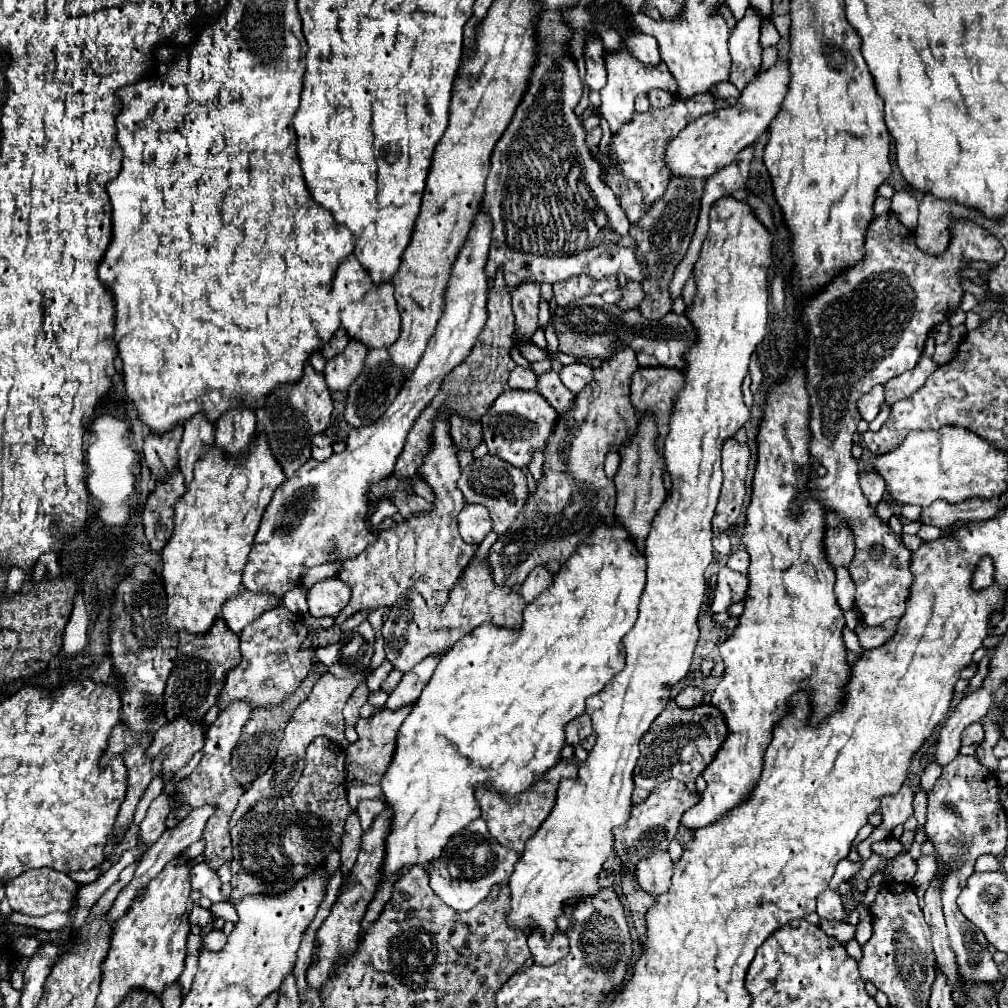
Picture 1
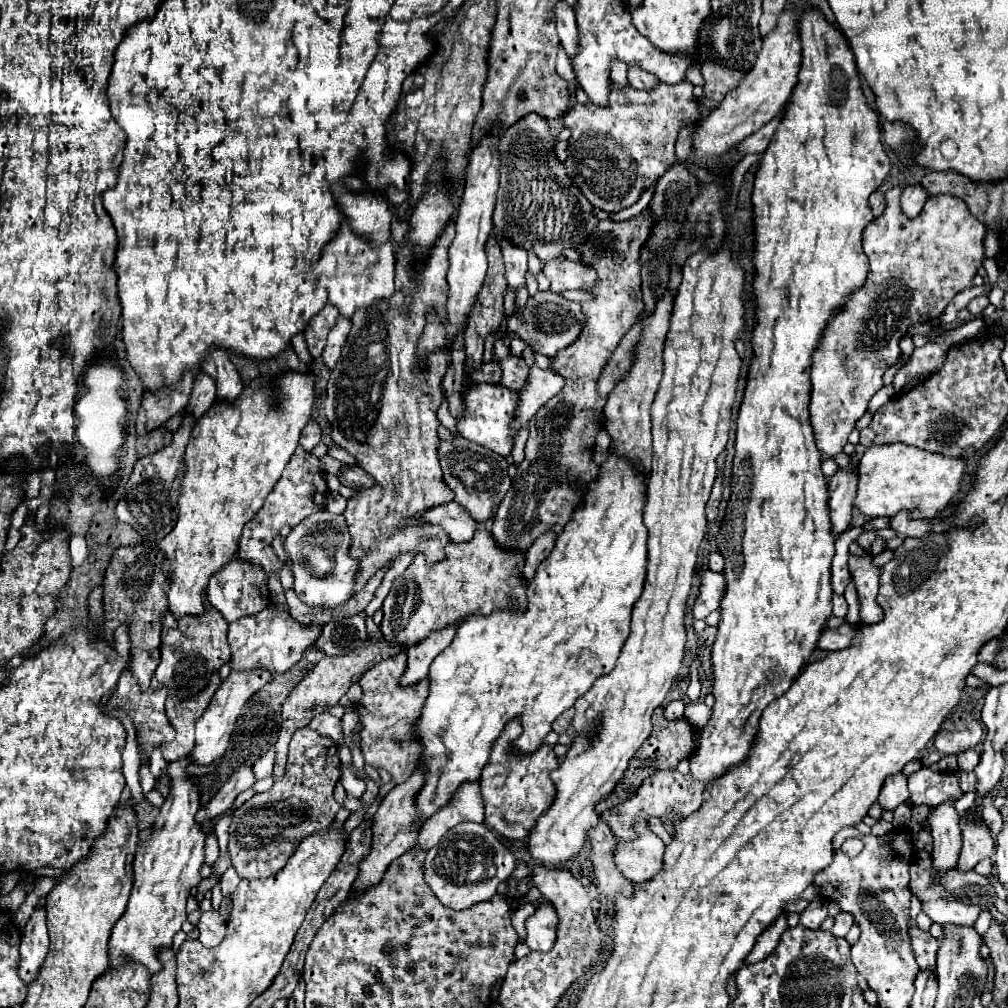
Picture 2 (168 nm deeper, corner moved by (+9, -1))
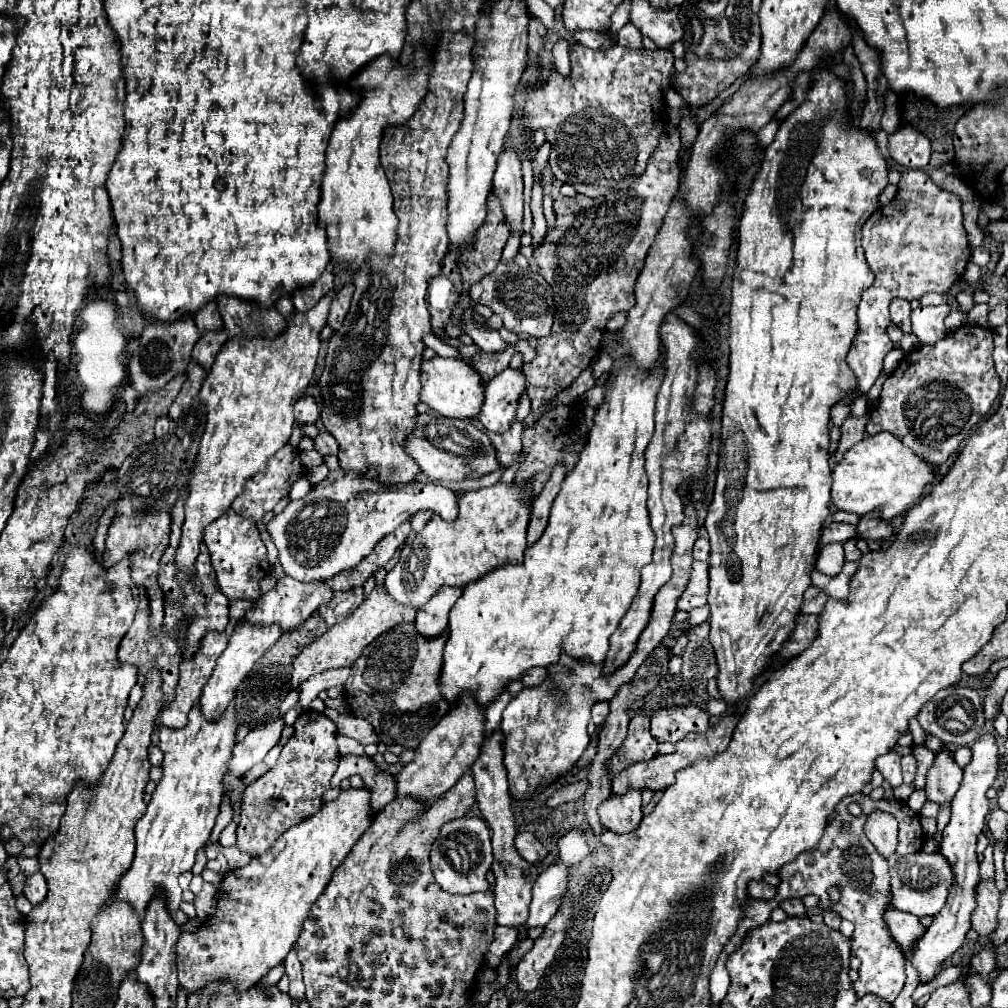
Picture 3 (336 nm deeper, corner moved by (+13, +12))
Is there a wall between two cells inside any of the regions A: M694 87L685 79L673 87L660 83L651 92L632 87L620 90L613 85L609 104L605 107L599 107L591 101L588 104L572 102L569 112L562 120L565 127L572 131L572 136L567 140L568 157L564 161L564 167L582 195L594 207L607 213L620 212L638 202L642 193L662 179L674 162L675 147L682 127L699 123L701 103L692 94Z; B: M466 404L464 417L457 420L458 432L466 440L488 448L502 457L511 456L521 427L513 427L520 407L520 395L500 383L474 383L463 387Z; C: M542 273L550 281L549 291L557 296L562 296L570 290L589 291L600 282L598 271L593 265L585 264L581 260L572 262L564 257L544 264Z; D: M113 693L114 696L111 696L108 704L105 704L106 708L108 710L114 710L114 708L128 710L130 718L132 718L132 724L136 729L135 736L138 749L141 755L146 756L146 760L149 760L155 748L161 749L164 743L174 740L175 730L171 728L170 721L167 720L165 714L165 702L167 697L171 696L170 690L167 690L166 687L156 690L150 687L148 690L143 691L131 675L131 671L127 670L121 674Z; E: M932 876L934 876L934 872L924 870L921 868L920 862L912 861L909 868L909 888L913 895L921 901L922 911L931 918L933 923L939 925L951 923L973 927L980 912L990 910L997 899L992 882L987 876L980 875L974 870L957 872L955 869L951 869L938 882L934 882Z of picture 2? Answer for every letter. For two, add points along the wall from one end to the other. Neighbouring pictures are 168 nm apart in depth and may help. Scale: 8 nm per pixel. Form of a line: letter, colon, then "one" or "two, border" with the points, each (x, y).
A: one
B: one
C: one
D: one
E: one

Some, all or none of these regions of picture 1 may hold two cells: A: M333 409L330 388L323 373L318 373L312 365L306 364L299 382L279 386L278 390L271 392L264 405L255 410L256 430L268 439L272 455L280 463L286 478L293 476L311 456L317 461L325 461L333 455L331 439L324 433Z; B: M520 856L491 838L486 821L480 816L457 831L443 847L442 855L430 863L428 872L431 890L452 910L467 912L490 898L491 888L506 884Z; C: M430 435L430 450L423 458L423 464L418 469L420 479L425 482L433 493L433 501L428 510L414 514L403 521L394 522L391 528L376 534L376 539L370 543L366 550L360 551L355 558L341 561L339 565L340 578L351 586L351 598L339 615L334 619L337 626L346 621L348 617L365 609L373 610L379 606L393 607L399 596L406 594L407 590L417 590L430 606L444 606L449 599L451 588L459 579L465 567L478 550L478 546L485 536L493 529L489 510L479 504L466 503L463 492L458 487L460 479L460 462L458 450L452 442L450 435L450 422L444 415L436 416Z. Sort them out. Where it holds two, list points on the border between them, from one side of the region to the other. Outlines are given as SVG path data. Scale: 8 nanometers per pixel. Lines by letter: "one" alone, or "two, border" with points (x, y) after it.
A: two, border (323, 432), (318, 432), (311, 439), (311, 455)
B: one
C: two, border (466, 503), (457, 515), (457, 532), (465, 542), (471, 542), (477, 546)

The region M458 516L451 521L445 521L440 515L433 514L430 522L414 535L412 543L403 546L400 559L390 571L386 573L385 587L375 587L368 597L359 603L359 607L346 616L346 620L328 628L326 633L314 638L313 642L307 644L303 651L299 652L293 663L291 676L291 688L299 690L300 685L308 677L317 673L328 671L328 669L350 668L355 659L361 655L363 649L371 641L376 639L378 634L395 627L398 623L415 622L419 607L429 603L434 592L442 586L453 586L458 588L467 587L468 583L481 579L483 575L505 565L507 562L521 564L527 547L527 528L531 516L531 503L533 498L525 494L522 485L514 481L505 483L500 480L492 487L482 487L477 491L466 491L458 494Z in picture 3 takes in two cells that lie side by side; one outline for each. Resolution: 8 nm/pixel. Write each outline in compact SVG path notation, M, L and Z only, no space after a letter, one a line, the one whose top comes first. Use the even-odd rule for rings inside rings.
M500 480L492 487L466 491L457 498L458 516L445 521L433 514L412 543L403 546L400 559L387 571L385 589L397 603L423 607L442 586L467 587L507 562L523 562L533 498L523 492L522 485Z
M375 587L372 593L359 603L359 607L346 616L346 620L341 620L339 623L328 628L326 633L322 633L320 637L314 638L313 642L307 644L303 651L299 652L293 663L293 673L291 676L291 688L299 690L300 685L308 677L317 673L328 671L328 669L350 668L355 659L361 655L363 649L368 646L371 641L376 639L378 634L383 631L395 627L398 623L415 622L418 606L409 604L401 604L391 599L385 587Z

